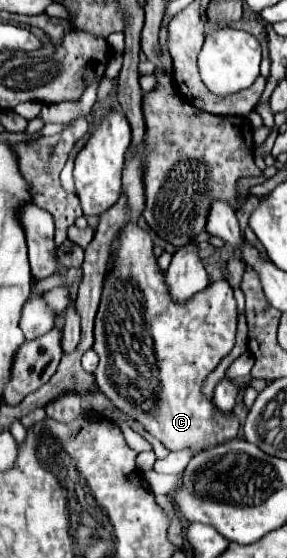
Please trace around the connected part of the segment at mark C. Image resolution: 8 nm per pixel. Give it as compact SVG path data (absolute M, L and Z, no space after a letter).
M129 224L121 232L121 244L117 250L117 268L107 276L103 284L101 306L95 316L95 344L93 350L99 356L95 380L99 390L111 400L111 404L125 416L141 422L149 434L163 442L169 450L181 450L191 446L201 452L209 446L229 442L237 436L239 422L233 414L217 414L213 404L201 394L205 378L215 370L219 360L227 356L235 344L237 332L237 302L233 288L225 280L209 284L185 304L175 304L165 288L163 272L153 256L153 242L145 230L137 224Z

